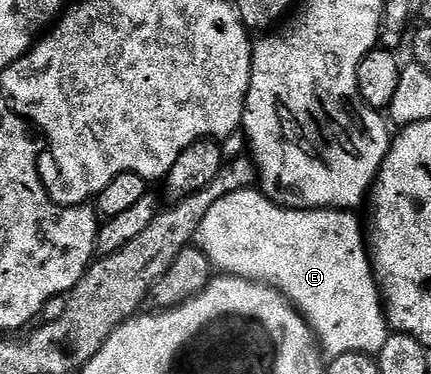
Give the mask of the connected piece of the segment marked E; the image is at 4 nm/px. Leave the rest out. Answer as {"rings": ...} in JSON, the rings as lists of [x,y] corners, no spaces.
{"rings":[[[258,189],[238,190],[232,194],[221,196],[213,208],[209,208],[205,220],[201,220],[201,228],[197,235],[197,245],[205,256],[209,256],[212,267],[223,274],[231,274],[234,278],[248,278],[251,282],[262,282],[278,290],[296,310],[302,314],[303,319],[311,325],[315,332],[315,337],[319,339],[319,344],[324,355],[336,358],[349,352],[358,354],[378,355],[381,348],[385,348],[385,340],[389,333],[387,324],[387,315],[383,299],[379,292],[379,286],[375,282],[375,271],[371,269],[371,255],[369,253],[368,243],[365,241],[365,230],[359,227],[359,222],[355,219],[354,213],[345,210],[294,210],[288,206],[278,206],[276,202],[271,201],[266,194]]]}

